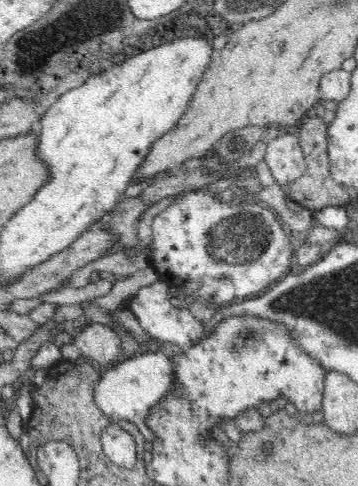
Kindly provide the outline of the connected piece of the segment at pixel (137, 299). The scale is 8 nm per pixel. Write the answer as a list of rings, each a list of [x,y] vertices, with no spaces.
[[[158,279],[152,285],[139,289],[124,304],[135,314],[140,325],[151,338],[158,341],[169,341],[169,343],[174,343],[181,349],[187,350],[187,347],[193,347],[195,343],[199,343],[199,339],[207,337],[207,333],[211,331],[211,325],[199,322],[188,306],[183,305],[181,308],[175,308],[169,302],[171,298],[169,288],[170,286],[165,284],[163,279]]]

